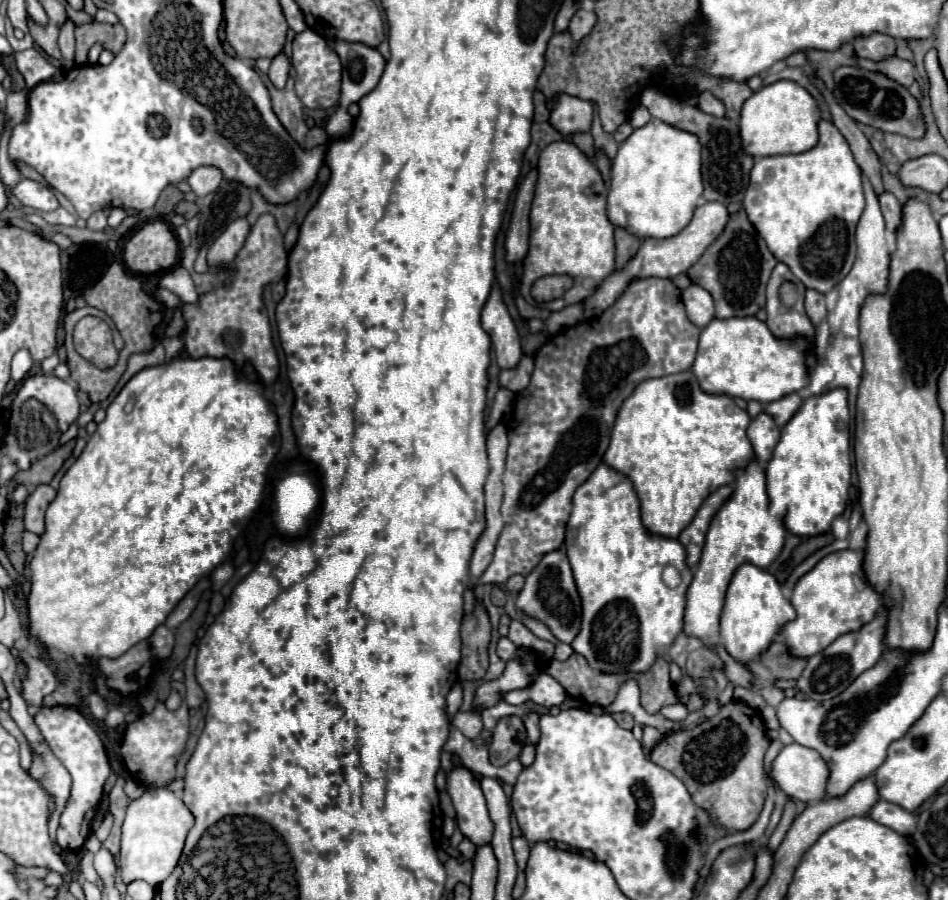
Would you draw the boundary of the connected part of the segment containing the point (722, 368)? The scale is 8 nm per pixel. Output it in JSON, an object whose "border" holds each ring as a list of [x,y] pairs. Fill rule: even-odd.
{"border":[[[753,316],[727,320],[713,318],[709,326],[701,330],[699,348],[691,364],[691,372],[695,372],[699,386],[707,394],[727,394],[731,398],[743,398],[747,402],[757,400],[769,404],[771,400],[799,392],[809,384],[805,366],[807,348],[813,348],[811,340],[777,340],[769,332],[767,324]]]}

